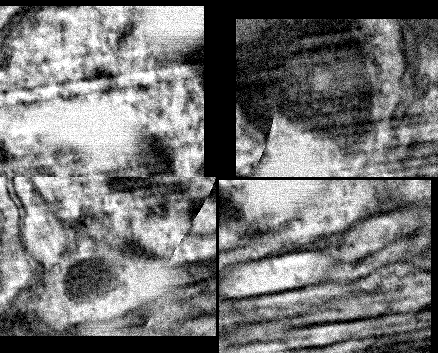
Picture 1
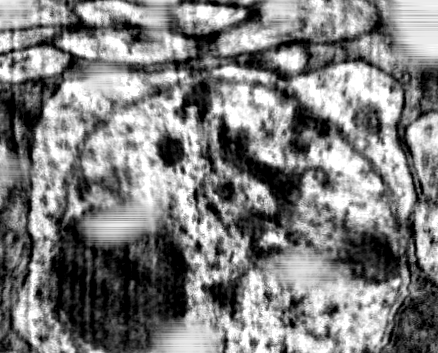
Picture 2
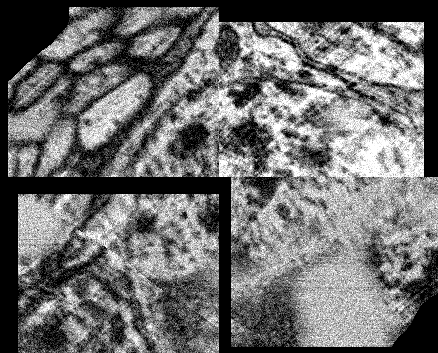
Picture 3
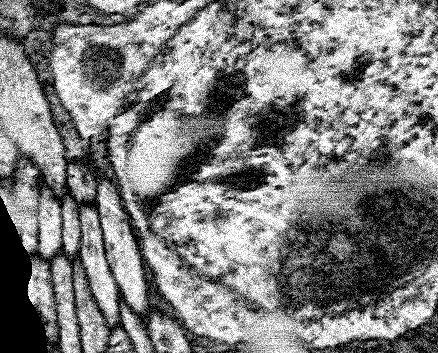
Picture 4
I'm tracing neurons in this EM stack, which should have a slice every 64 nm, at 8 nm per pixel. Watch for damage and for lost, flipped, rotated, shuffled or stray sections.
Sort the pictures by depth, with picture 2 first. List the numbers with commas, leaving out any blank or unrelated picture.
2, 4, 1, 3

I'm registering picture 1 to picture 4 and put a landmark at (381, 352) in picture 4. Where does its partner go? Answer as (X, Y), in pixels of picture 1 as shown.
(418, 25)

